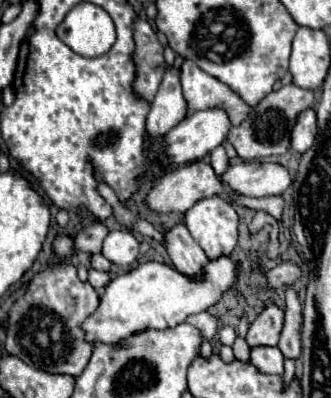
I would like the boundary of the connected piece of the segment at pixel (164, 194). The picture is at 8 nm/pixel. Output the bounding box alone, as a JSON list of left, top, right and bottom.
[145,161,283,219]

